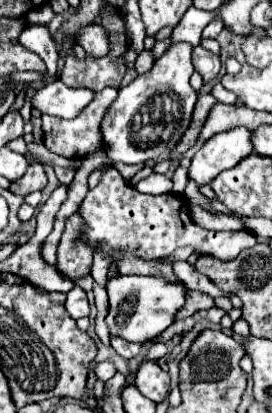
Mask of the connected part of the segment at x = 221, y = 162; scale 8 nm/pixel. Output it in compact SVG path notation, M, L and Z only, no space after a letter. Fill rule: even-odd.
M235 127L227 133L217 133L217 137L211 137L211 141L207 141L191 159L191 167L189 167L189 177L197 181L197 185L209 183L213 177L217 177L223 169L231 169L235 167L243 157L247 157L251 153L251 131L247 127Z

